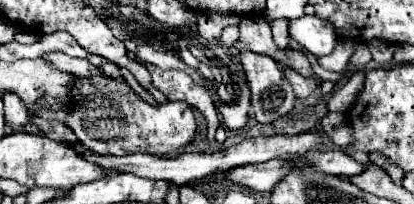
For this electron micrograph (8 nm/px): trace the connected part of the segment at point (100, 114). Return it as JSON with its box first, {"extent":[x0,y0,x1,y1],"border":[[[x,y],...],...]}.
{"extent":[65,73,197,155],"border":[[[103,73],[75,79],[75,97],[65,117],[65,125],[73,129],[79,143],[99,155],[133,155],[153,153],[167,155],[189,145],[195,137],[197,123],[187,103],[157,103],[151,105],[125,83],[115,81]]]}

